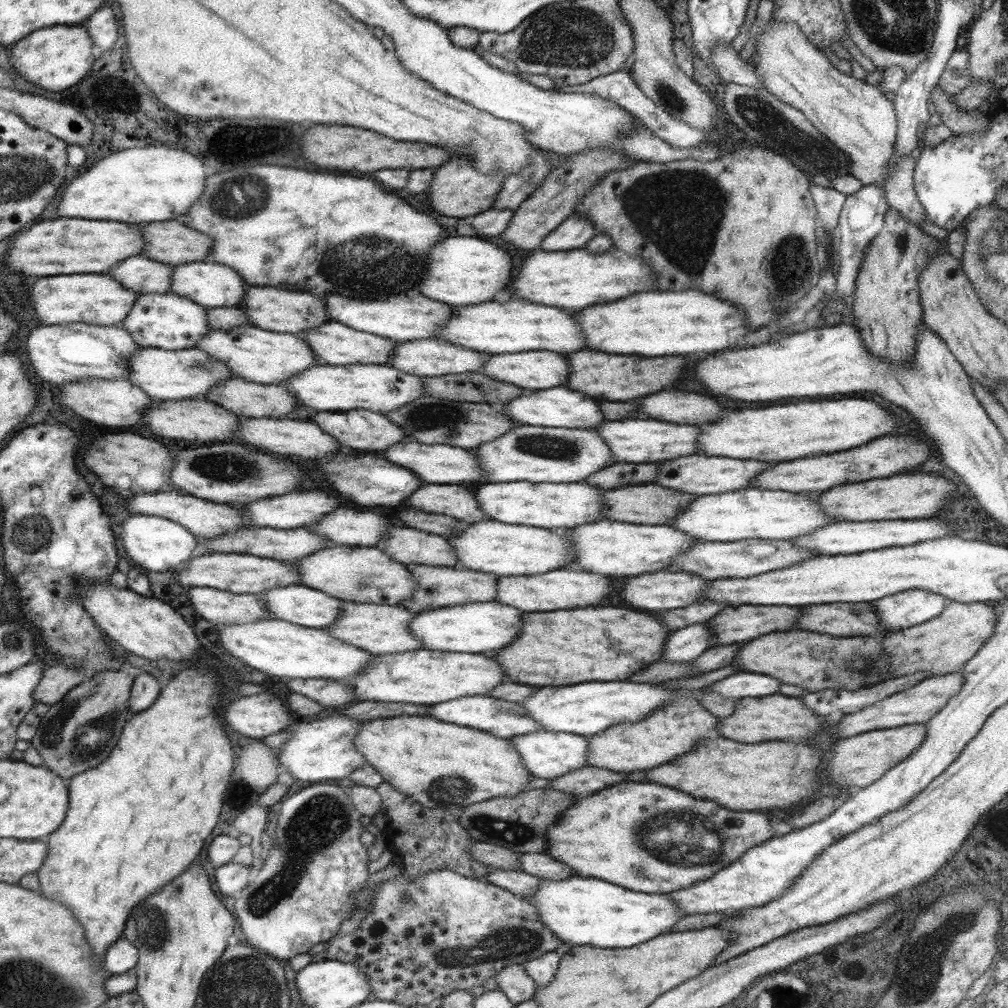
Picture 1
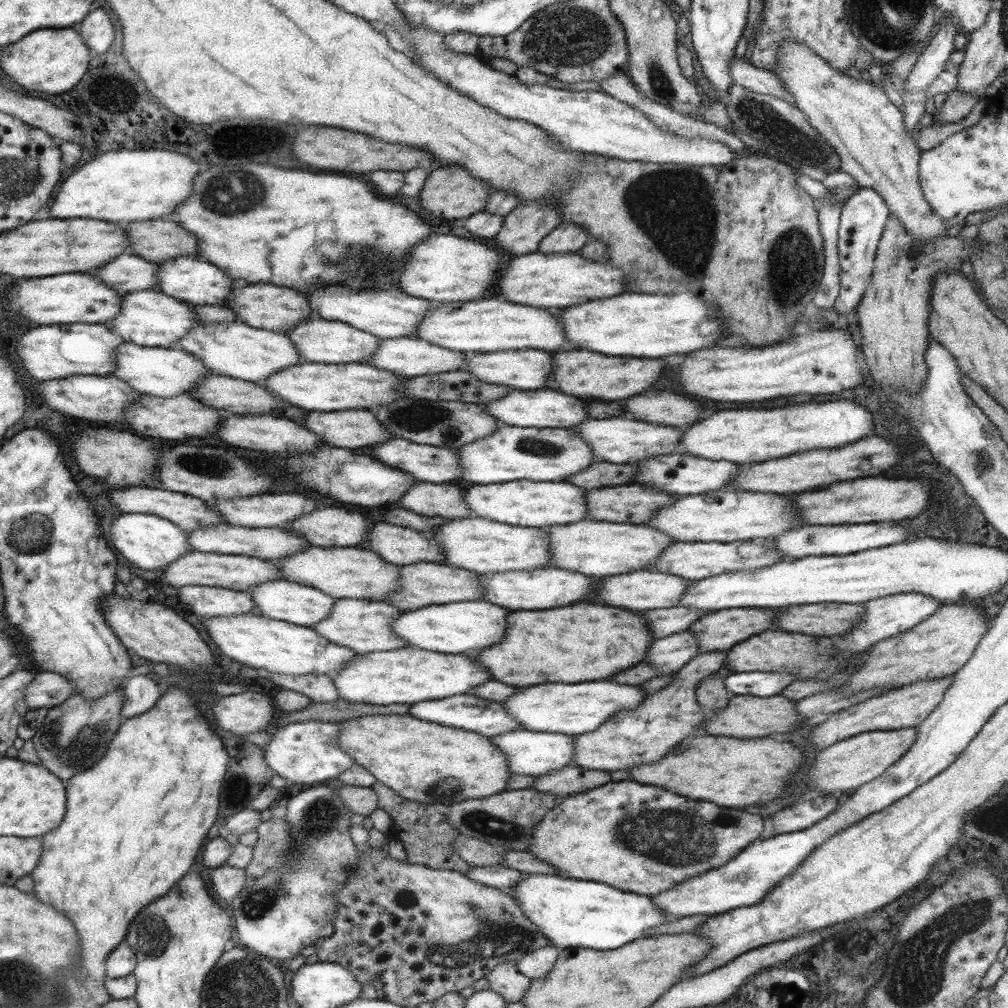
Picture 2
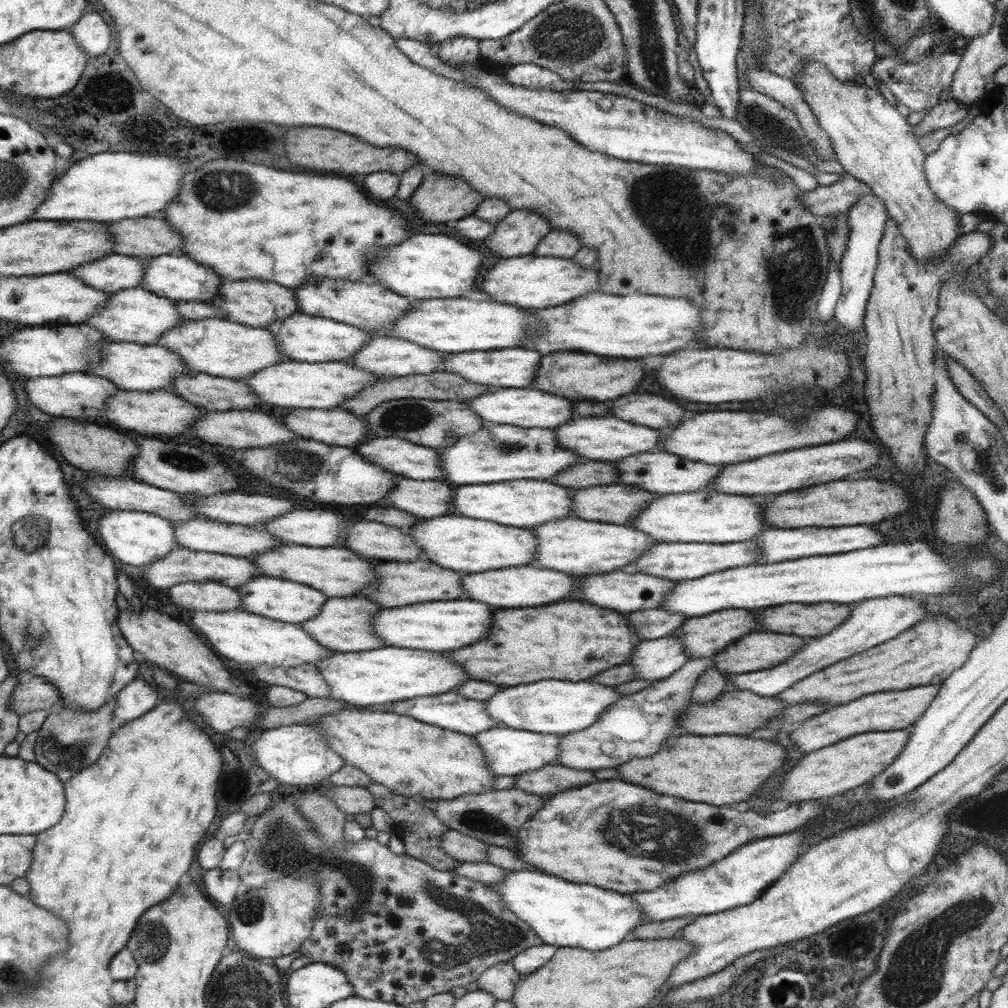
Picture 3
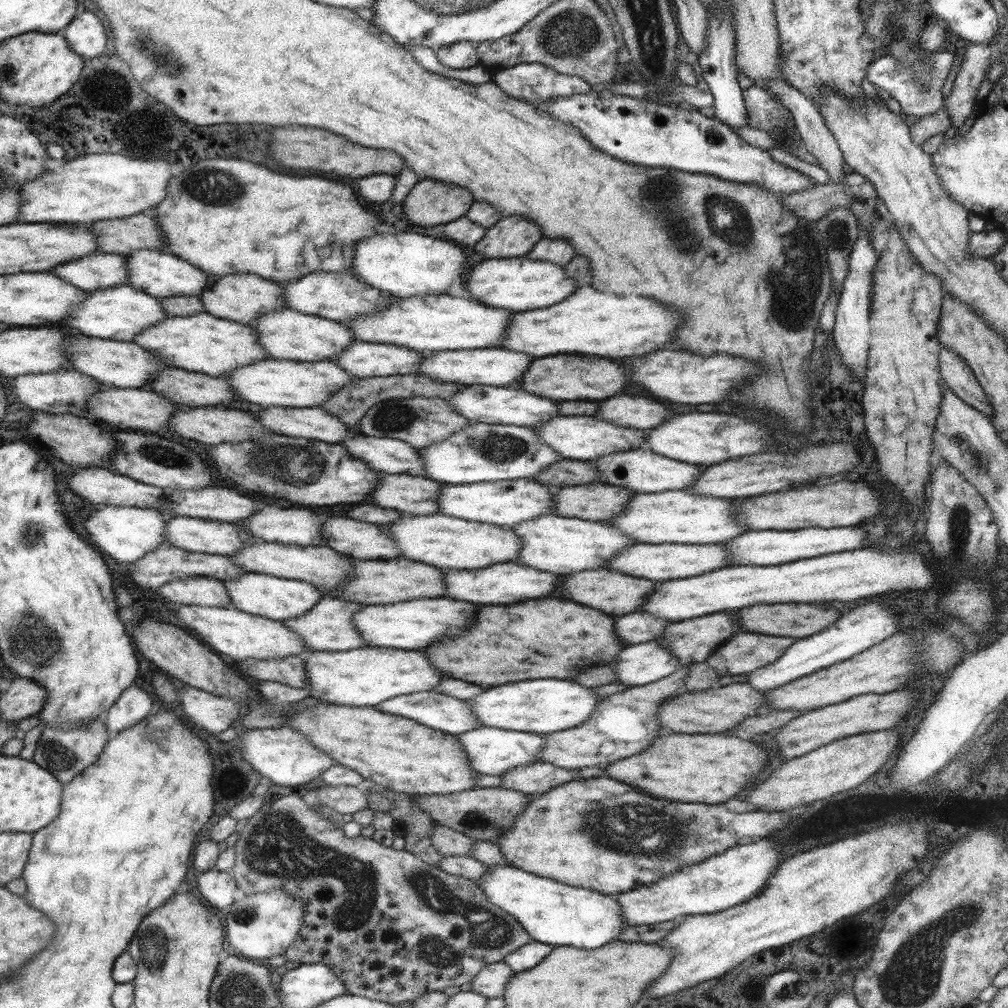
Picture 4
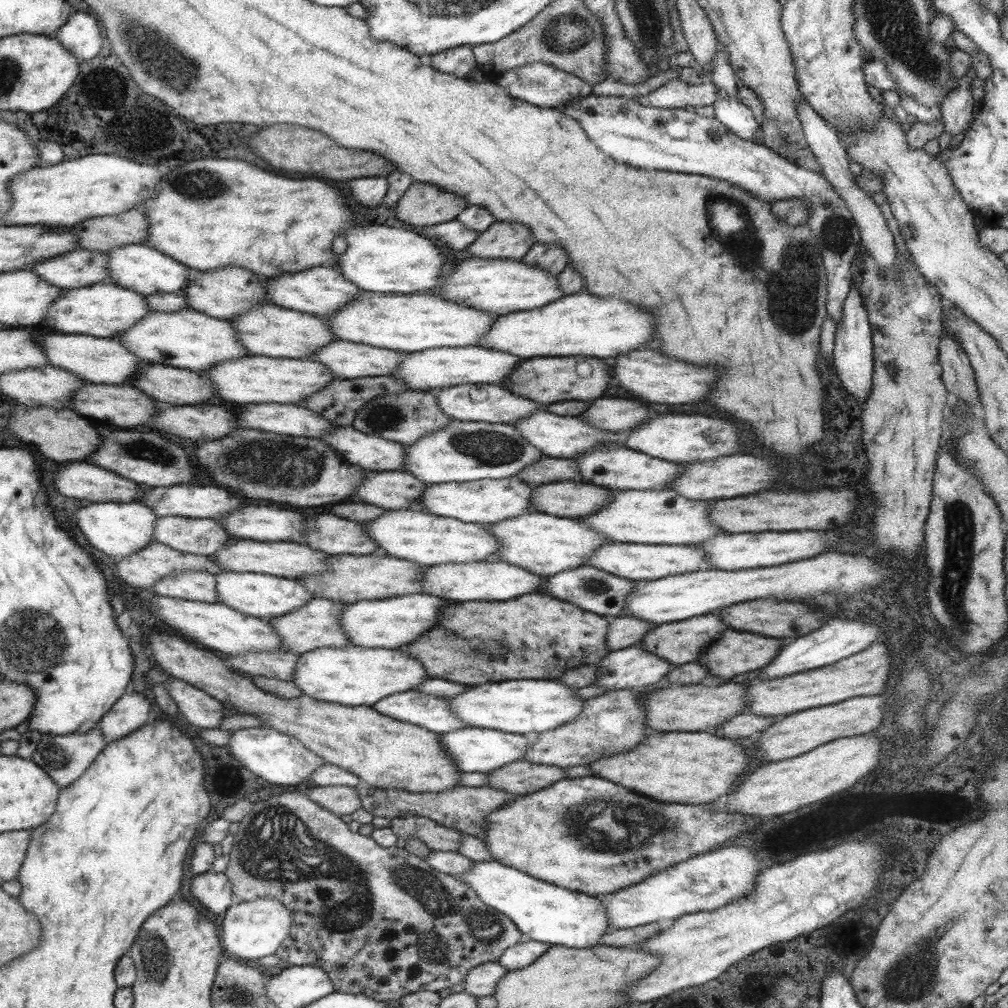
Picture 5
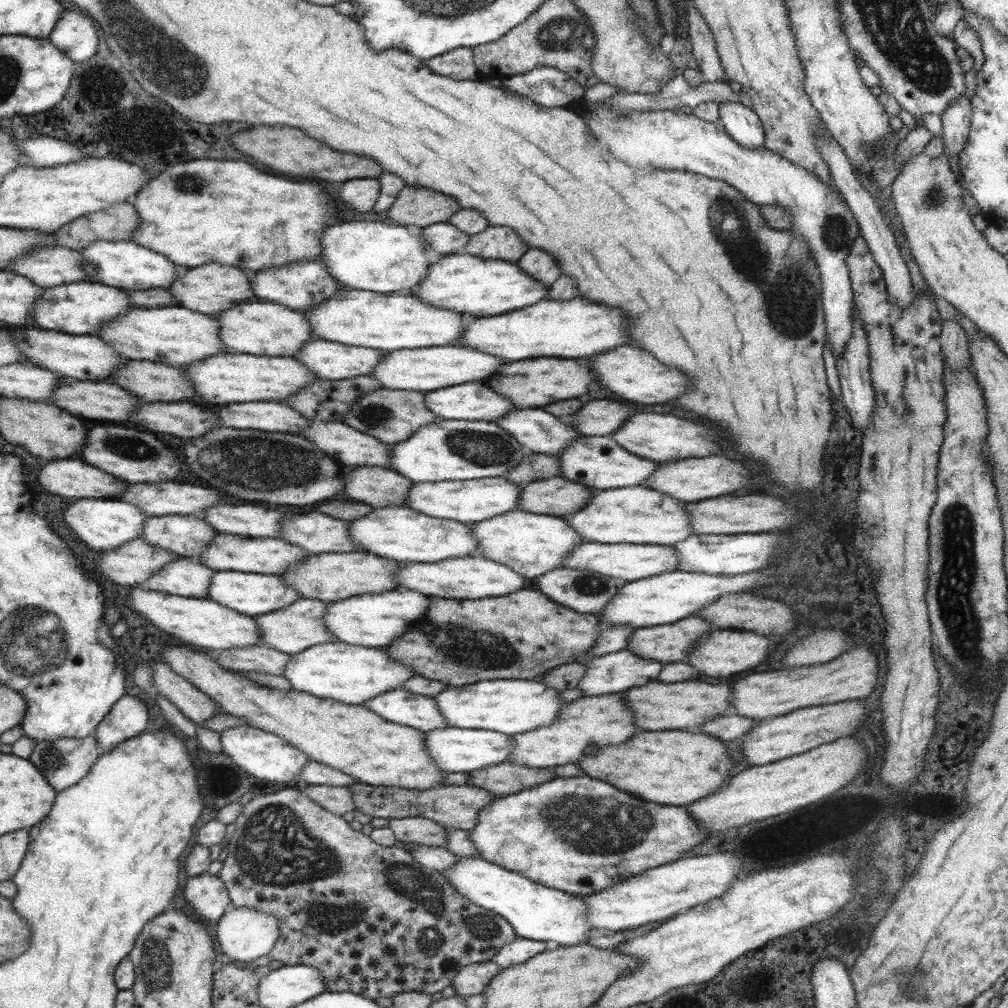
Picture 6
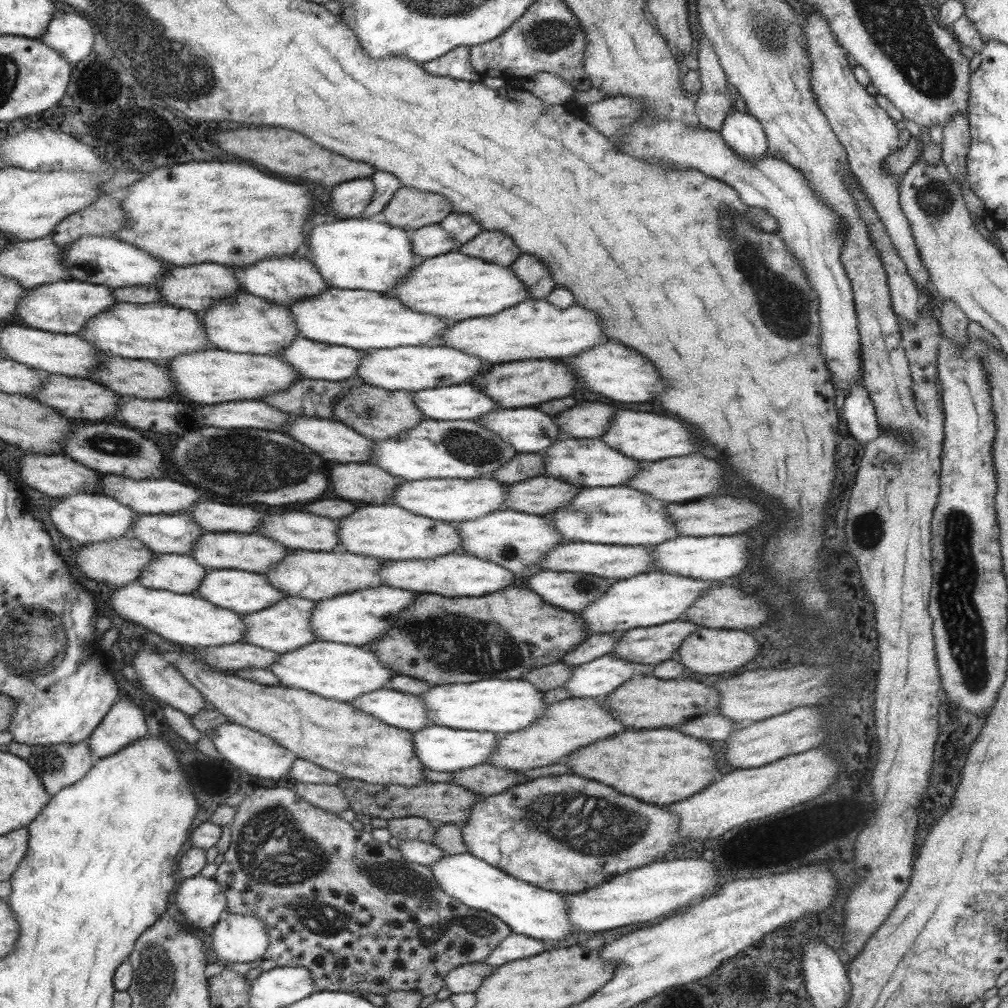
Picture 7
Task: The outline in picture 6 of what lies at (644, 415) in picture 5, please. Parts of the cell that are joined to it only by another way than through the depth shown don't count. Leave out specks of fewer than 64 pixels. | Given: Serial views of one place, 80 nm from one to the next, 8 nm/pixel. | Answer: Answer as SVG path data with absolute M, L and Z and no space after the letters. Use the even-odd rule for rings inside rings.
M585 399L584 405L575 410L565 421L573 425L581 435L611 436L624 424L629 415L635 414L629 406L611 400Z

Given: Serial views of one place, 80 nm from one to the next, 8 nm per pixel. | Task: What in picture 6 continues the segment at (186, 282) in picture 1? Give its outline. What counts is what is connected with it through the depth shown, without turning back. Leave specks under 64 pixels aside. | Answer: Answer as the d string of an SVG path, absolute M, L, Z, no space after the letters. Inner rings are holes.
M98 240L89 248L81 250L86 262L85 274L90 283L113 285L115 288L127 290L168 290L175 283L181 269L173 264L165 255L136 242L120 240Z

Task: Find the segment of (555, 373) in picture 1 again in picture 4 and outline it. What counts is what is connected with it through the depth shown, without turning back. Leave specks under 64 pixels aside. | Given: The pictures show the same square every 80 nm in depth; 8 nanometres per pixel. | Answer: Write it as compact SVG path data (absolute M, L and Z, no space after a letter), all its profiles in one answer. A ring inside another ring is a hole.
M473 348L471 350L441 350L424 355L415 374L431 377L441 382L492 387L515 386L513 382L521 380L523 372L528 370L531 356L513 349Z

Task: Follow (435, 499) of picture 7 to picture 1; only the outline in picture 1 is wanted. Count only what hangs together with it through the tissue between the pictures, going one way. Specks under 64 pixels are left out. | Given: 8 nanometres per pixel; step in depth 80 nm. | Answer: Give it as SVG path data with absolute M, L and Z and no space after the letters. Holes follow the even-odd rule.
M521 481L483 483L474 496L481 510L494 521L544 529L567 529L602 519L604 497L601 491L583 482L533 484Z

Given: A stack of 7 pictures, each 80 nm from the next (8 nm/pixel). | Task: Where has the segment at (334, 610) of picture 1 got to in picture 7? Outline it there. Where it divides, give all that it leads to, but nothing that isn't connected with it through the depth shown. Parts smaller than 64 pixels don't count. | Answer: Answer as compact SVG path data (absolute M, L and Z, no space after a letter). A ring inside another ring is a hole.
M217 569L207 570L200 587L196 590L195 596L208 600L210 604L229 609L241 616L253 612L264 611L273 607L285 597L284 592L275 588L265 576L258 573L245 572L241 569Z

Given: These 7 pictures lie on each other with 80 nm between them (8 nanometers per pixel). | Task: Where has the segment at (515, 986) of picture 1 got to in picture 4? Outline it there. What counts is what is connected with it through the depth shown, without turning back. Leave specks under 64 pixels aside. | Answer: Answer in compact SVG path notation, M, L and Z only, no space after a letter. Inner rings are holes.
M503 961L484 966L471 980L471 991L485 998L501 998L507 981L514 975L513 970Z

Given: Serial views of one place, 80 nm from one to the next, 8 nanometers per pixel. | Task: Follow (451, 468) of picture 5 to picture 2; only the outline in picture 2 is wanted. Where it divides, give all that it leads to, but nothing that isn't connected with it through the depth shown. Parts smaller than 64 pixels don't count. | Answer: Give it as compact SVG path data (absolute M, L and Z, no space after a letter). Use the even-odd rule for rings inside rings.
M500 424L493 434L479 438L461 448L457 448L462 479L471 484L503 484L517 480L531 480L533 482L563 482L573 474L586 470L593 461L594 452L579 435L573 431L561 428L519 428Z

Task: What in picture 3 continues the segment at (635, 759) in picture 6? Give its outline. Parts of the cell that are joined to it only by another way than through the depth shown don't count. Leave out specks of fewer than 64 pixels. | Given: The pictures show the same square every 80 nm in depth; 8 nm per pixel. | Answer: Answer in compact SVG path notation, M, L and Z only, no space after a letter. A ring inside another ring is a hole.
M680 734L665 741L665 748L657 756L643 760L629 760L629 764L620 764L615 770L622 781L641 784L643 788L653 788L655 792L677 796L683 800L705 802L705 804L737 804L749 800L759 792L765 780L779 772L779 766L785 766L785 748L764 739L755 739L735 735L699 736Z

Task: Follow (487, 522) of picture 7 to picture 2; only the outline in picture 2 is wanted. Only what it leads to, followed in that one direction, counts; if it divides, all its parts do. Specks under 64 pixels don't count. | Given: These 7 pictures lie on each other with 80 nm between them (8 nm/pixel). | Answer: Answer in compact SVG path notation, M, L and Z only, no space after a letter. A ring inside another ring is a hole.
M591 518L571 524L545 528L550 538L548 566L584 573L594 578L627 574L646 569L662 552L674 543L674 538L649 525L593 521Z

